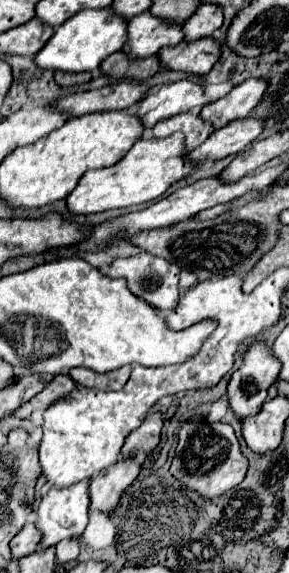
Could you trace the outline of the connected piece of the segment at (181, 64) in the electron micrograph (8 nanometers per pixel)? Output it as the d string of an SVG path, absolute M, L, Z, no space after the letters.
M213 38L197 42L181 42L177 46L159 50L157 54L163 68L173 72L185 72L191 76L205 76L219 58L219 44Z

